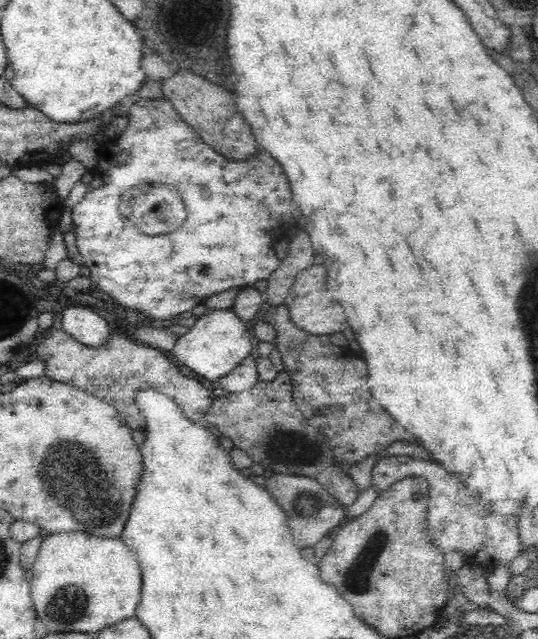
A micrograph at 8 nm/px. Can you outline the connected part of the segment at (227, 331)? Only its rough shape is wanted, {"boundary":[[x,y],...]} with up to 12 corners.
{"boundary":[[211,309],[173,356],[219,380],[255,354],[250,323]]}

